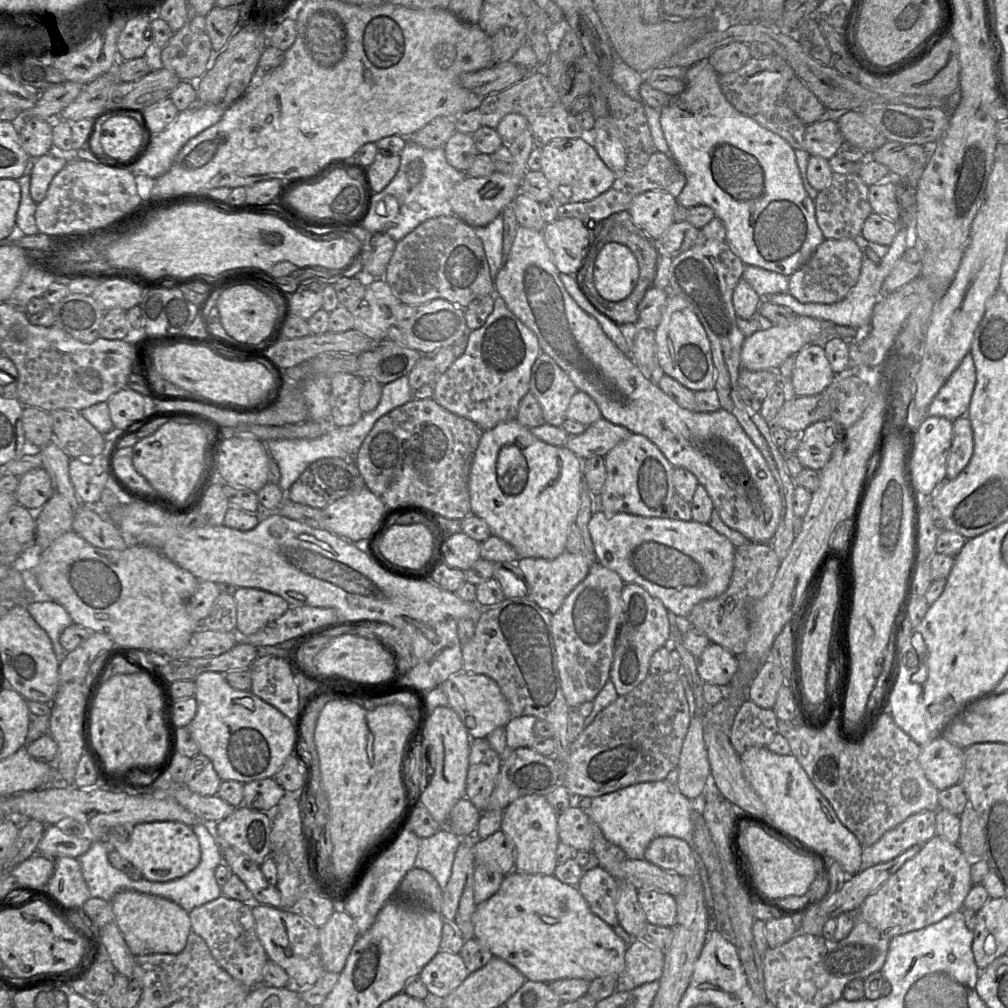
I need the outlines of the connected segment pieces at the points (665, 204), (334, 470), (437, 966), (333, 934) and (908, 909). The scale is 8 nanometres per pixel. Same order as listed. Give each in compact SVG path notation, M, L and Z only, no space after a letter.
M646 191L631 202L628 213L634 223L651 240L658 240L675 222L677 199L666 191Z
M328 457L311 463L286 492L286 498L304 505L324 509L336 500L362 490L364 479L353 459Z
M440 950L422 969L419 977L430 996L444 999L468 977L464 960L459 953Z
M337 908L327 923L319 928L320 956L325 972L342 972L356 940L354 920Z
M935 835L920 851L897 870L876 892L868 896L855 912L860 918L889 938L922 929L963 909L973 884L971 859L958 844Z

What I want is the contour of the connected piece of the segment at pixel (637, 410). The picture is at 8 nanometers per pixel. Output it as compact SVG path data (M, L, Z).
M519 226L517 228L517 233L513 241L511 251L494 279L495 293L504 300L508 309L525 326L534 332L538 339L541 351L550 356L558 364L558 366L566 372L571 381L577 387L578 391L585 392L595 401L604 419L613 424L625 427L631 433L640 434L647 437L660 449L660 451L674 467L682 467L692 472L696 476L698 483L705 487L707 493L712 499L714 508L718 511L720 518L728 527L742 533L752 542L771 543L771 539L774 536L779 524L781 514L781 496L779 493L779 488L766 460L764 459L760 450L746 434L737 418L722 408L714 412L690 411L676 403L664 391L662 391L662 389L652 379L646 377L640 367L630 357L626 356L617 348L613 341L605 334L597 320L586 313L573 300L561 282L559 274L560 272L553 262L552 255L545 243L542 232Z

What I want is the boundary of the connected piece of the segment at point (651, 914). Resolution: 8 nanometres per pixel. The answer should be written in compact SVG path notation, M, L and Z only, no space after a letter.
M638 890L640 903L648 923L672 927L677 918L676 897L657 890Z

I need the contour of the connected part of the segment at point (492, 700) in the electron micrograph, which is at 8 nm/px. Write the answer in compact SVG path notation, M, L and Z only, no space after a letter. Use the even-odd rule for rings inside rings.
M460 672L451 675L440 686L448 699L448 706L462 720L471 740L484 739L498 727L504 727L512 719L508 703L497 683L482 674Z

